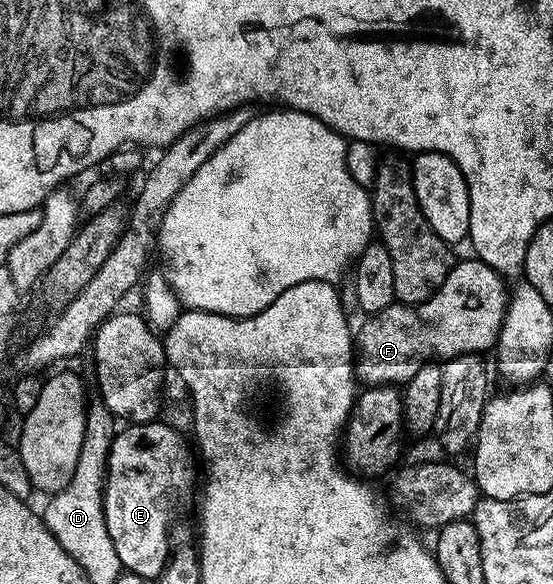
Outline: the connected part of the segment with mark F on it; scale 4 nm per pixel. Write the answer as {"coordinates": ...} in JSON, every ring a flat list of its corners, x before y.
{"coordinates":[[468,256,468,259,466,259,465,262,457,261,455,265,453,265,450,273,446,276,444,283,436,289,435,294,433,294,427,302,419,304,393,304,388,306,382,312,378,312,377,314,373,314,363,319,365,322,361,324,360,330,358,326,358,329,354,334,354,361,356,364,357,379,359,379,365,387,406,384,420,368,429,365,433,360,447,360,450,358,457,358,459,354,480,354,481,352,485,352,484,350,491,351,493,347,495,347,496,341,500,339,500,329,504,323,504,317,506,316,509,297,509,283,506,281,504,275,498,273,497,270,490,268,475,256]]}

